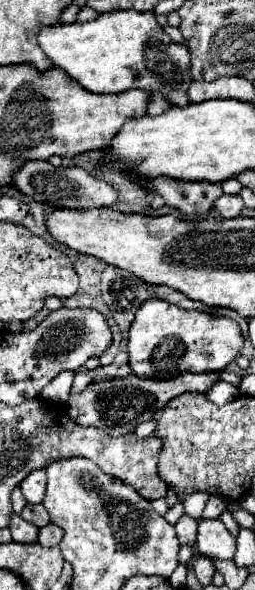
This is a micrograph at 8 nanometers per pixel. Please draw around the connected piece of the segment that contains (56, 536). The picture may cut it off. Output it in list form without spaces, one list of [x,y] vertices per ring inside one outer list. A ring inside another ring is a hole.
[[[51,523],[39,529],[39,543],[43,547],[55,547],[61,543],[61,539],[63,539],[63,531]]]

